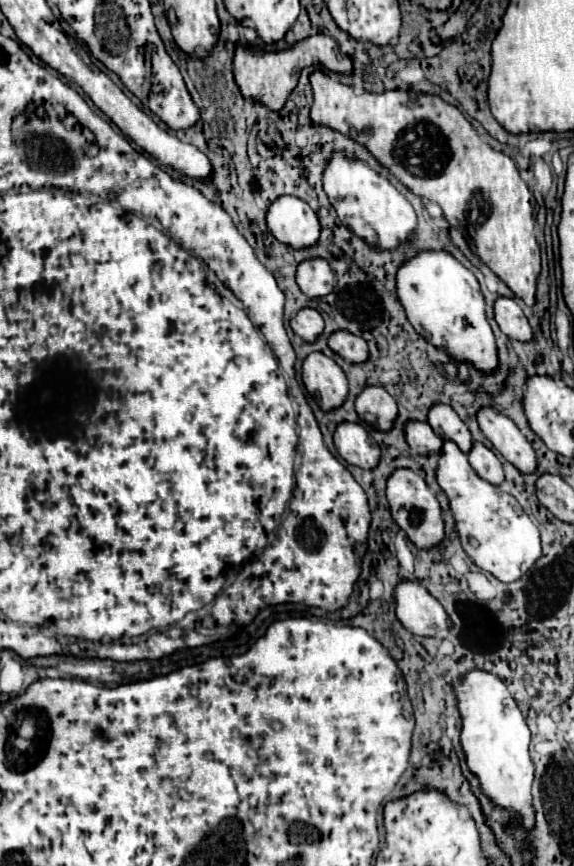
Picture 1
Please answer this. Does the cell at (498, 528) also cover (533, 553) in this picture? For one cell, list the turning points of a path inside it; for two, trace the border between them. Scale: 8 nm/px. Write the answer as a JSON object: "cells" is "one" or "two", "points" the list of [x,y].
{"cells":"one","points":[[516,537]]}

